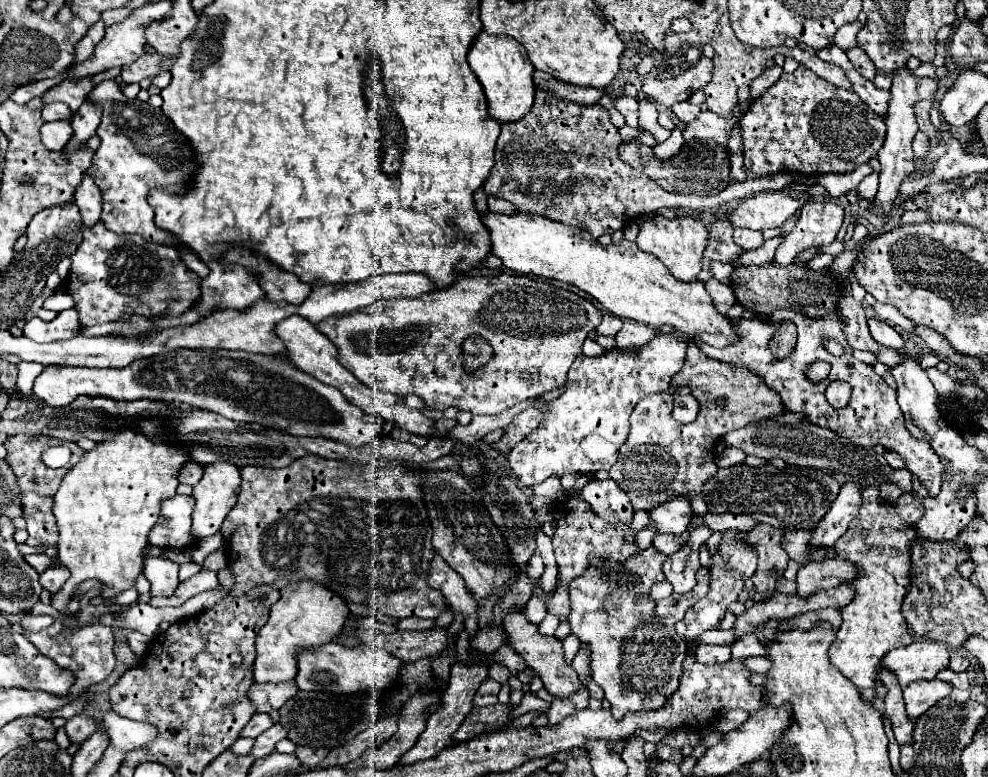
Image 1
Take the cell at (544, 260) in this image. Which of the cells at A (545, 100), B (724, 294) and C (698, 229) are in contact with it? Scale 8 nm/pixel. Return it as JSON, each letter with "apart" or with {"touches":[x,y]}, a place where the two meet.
{"A":{"touches":[559,221]},"B":{"touches":[711,301]},"C":{"touches":[662,264]}}

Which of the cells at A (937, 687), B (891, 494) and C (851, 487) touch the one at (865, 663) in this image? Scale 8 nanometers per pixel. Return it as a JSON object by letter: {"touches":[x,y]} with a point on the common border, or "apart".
{"A":{"touches":[905,708]},"B":{"touches":[882,497]},"C":{"touches":[854,517]}}

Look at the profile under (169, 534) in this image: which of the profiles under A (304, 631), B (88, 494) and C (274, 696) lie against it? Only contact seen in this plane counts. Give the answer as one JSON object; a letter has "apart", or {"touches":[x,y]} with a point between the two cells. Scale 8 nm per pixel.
{"A":"apart","B":{"touches":[159,516]},"C":"apart"}

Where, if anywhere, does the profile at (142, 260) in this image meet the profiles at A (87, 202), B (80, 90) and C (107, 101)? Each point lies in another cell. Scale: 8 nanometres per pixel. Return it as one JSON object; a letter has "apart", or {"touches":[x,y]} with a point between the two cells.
{"A":{"touches":[92,225]},"B":"apart","C":{"touches":[137,234]}}

